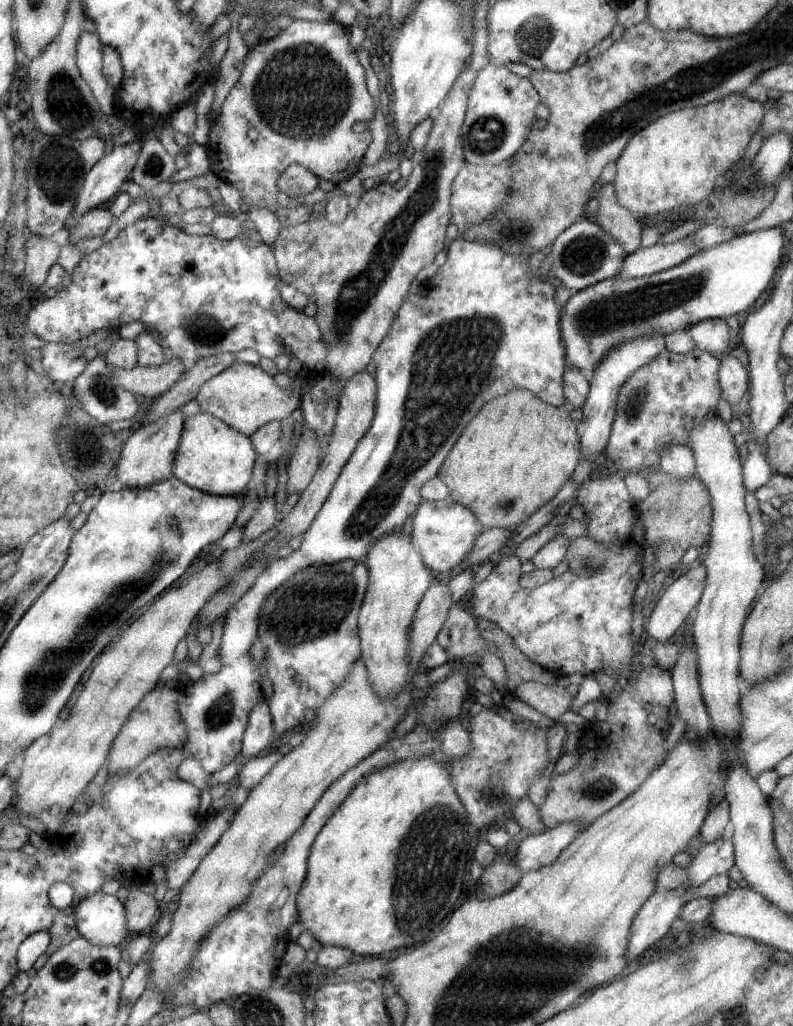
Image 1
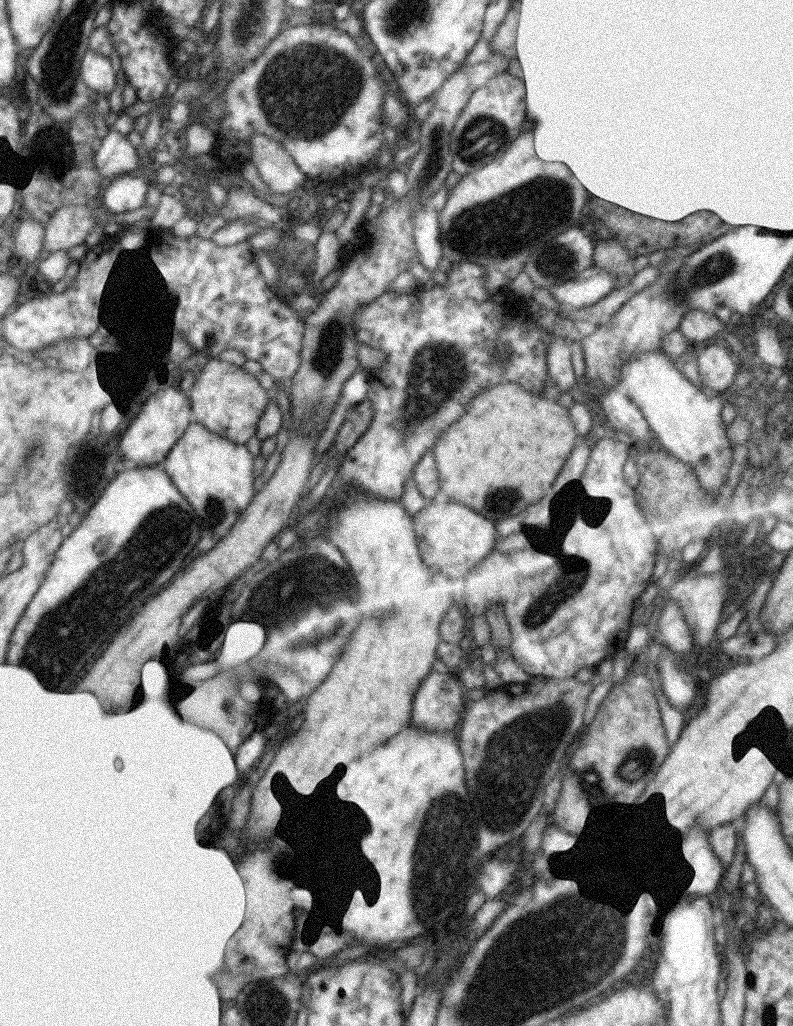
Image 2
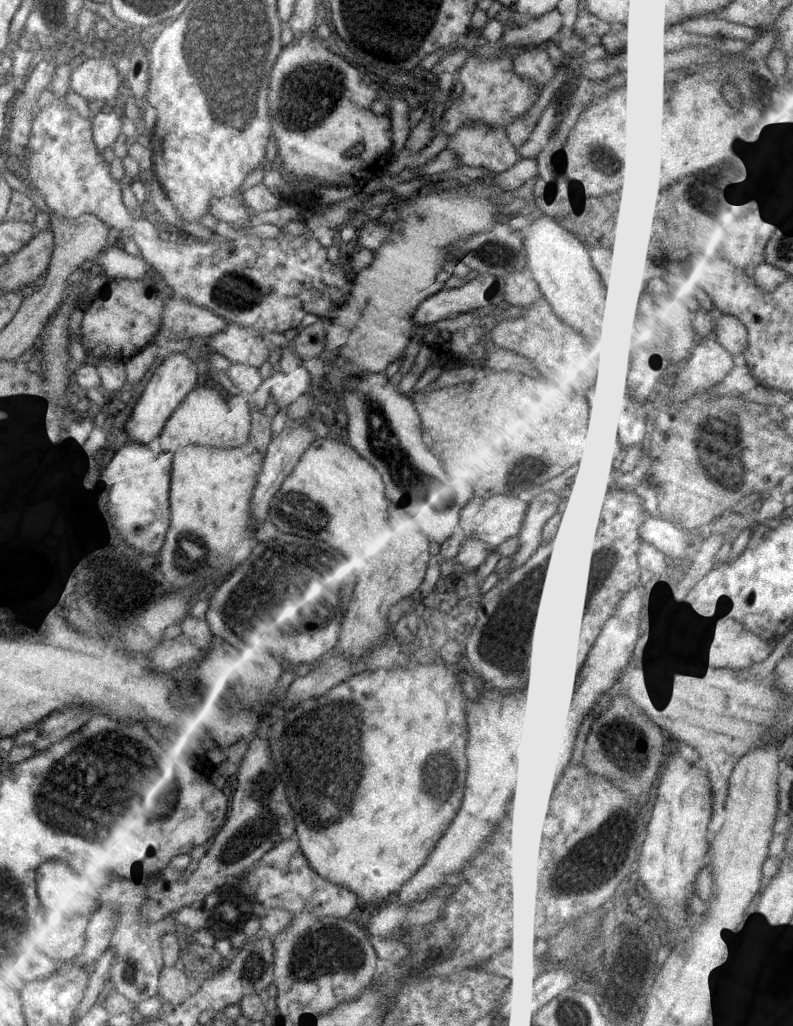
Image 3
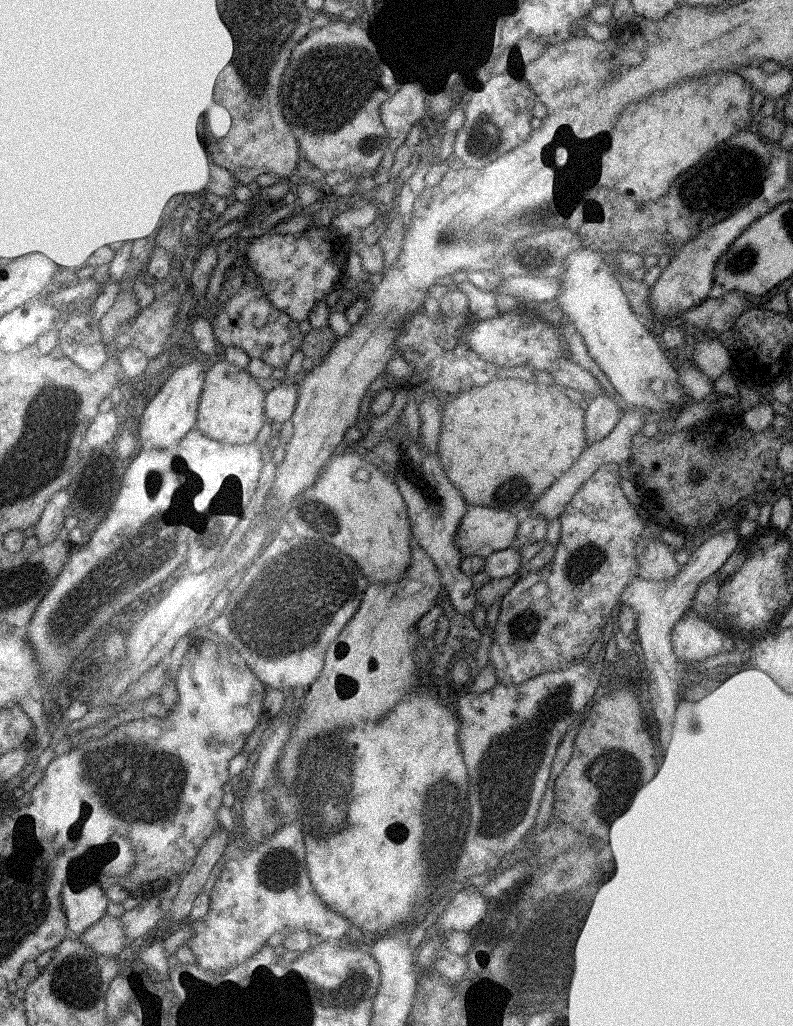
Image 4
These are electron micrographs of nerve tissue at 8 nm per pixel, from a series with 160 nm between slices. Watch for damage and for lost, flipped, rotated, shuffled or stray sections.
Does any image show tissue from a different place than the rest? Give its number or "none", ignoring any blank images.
none

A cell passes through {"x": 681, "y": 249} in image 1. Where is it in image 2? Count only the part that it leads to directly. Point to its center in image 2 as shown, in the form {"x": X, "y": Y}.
{"x": 594, "y": 284}

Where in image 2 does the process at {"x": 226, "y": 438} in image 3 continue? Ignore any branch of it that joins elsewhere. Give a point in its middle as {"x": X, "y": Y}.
{"x": 227, "y": 399}

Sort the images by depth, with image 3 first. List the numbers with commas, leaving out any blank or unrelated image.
3, 4, 2, 1

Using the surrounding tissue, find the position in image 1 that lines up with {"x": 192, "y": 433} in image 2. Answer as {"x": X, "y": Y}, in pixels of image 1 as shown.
{"x": 198, "y": 431}

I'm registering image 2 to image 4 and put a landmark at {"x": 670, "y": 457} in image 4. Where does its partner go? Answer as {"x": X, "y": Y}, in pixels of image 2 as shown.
{"x": 664, "y": 459}

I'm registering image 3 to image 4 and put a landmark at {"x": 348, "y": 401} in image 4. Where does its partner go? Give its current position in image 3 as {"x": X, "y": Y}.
{"x": 341, "y": 401}

